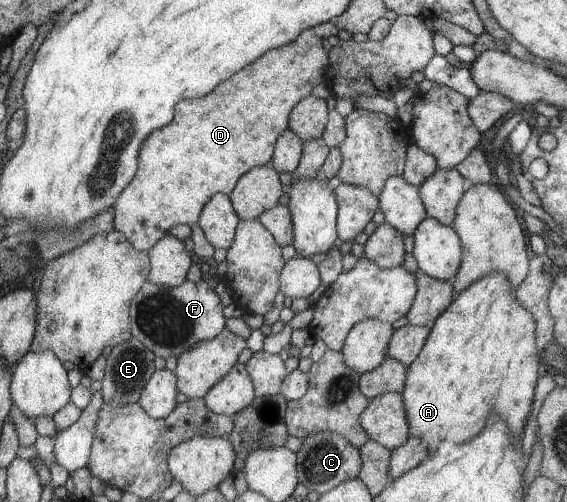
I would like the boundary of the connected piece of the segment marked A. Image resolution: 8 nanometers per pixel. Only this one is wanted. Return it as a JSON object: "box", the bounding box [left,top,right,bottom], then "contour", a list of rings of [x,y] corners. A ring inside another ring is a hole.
{"box":[401,271,543,454],"contour":[[[493,271],[492,274],[485,275],[483,279],[479,279],[479,281],[472,283],[471,286],[455,295],[455,301],[448,307],[448,310],[433,322],[432,334],[428,335],[428,341],[425,342],[420,357],[411,363],[411,365],[407,365],[407,385],[401,393],[403,395],[405,408],[408,411],[408,423],[412,427],[411,435],[421,437],[421,441],[423,441],[423,443],[427,445],[427,449],[429,449],[429,454],[431,451],[435,451],[443,441],[465,443],[465,441],[469,441],[471,437],[477,437],[477,435],[484,430],[483,425],[487,423],[487,417],[493,414],[501,415],[501,419],[505,420],[505,423],[509,423],[509,427],[513,429],[513,431],[511,431],[513,435],[520,435],[523,432],[525,421],[527,421],[527,417],[531,415],[531,409],[534,409],[533,395],[535,395],[535,383],[537,383],[537,379],[540,379],[539,365],[543,365],[539,363],[536,327],[536,316],[517,299],[513,285],[509,283],[509,279],[505,276],[503,271]]]}

